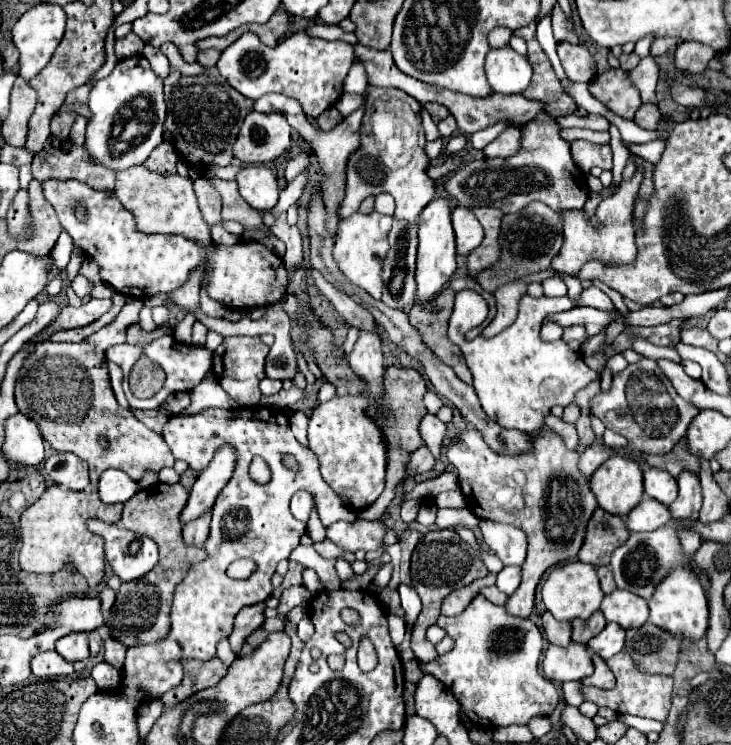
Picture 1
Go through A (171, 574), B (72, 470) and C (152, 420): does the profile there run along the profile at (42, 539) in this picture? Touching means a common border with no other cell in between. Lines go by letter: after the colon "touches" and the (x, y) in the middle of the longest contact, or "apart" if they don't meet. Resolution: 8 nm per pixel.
A: touches (121, 513)
B: touches (69, 489)
C: apart

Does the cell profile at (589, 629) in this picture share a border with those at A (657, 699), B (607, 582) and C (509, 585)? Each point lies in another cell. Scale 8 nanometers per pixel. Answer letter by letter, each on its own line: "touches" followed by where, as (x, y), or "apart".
A: apart
B: apart
C: apart

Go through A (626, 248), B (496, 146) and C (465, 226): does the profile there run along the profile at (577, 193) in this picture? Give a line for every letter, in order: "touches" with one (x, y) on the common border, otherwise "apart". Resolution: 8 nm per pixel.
A: touches (571, 210)
B: touches (510, 155)
C: touches (462, 206)

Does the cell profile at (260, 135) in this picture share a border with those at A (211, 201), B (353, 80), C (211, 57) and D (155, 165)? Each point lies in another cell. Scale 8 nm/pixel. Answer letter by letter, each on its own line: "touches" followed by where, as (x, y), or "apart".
A: apart
B: apart
C: apart
D: apart

